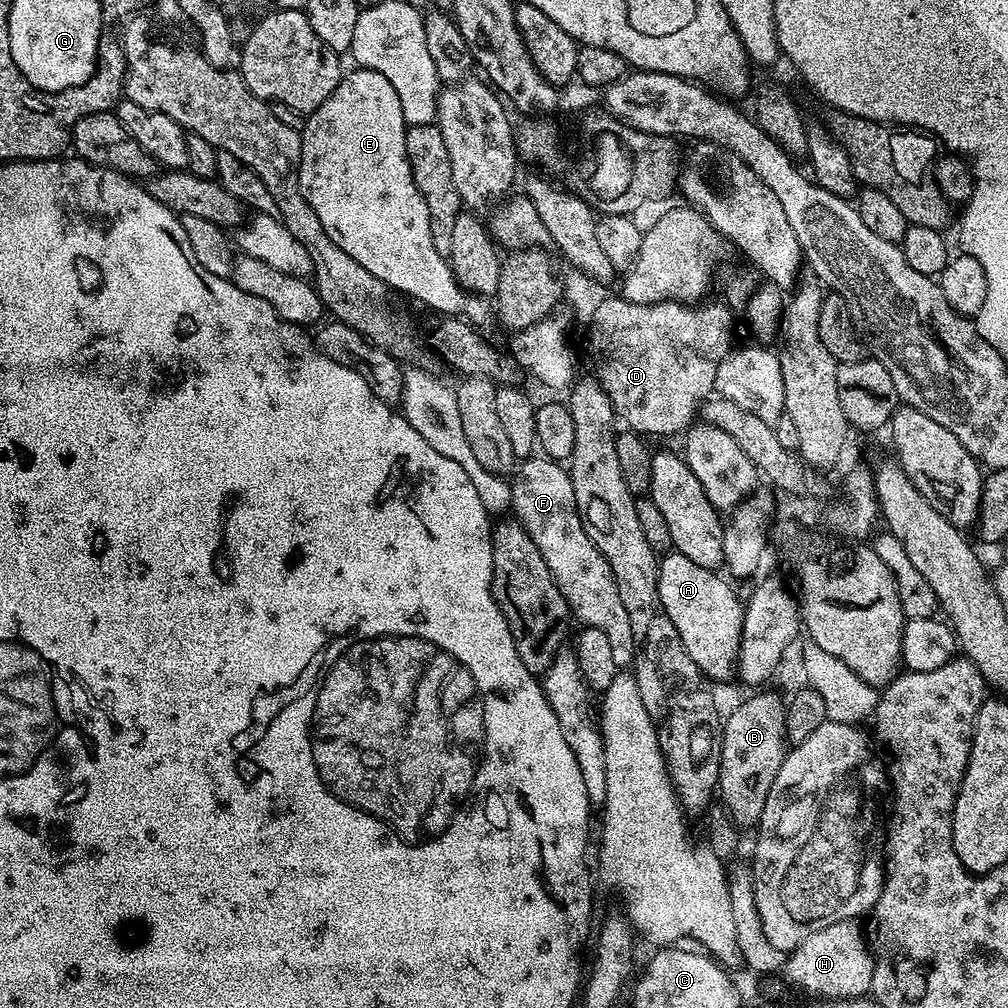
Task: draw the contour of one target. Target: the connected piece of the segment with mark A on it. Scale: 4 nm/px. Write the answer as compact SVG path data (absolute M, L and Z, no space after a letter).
M672 550L659 557L658 594L662 598L662 606L674 622L674 630L678 630L678 638L682 638L682 646L686 646L686 654L694 658L709 681L733 679L736 671L736 659L740 649L740 634L744 621L744 604L736 596L736 589L727 584L719 575L719 571L698 566L698 562L690 562L681 552Z

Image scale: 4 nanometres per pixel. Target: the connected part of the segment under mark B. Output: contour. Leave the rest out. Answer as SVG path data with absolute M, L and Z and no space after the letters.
M756 690L732 713L722 720L720 734L720 783L718 800L731 816L737 829L755 829L762 818L768 791L774 786L774 778L786 755L784 735L785 697L776 692Z

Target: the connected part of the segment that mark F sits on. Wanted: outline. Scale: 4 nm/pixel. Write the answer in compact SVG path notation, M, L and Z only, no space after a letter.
M532 454L519 461L510 485L511 511L526 534L534 538L534 546L538 546L546 566L550 566L550 574L558 590L568 600L571 615L575 619L577 616L584 628L602 630L602 634L606 634L610 641L617 669L627 669L636 658L634 629L622 606L618 582L614 582L614 574L606 558L602 558L598 546L590 542L584 523L580 521L569 469L559 460L552 460L543 454Z

